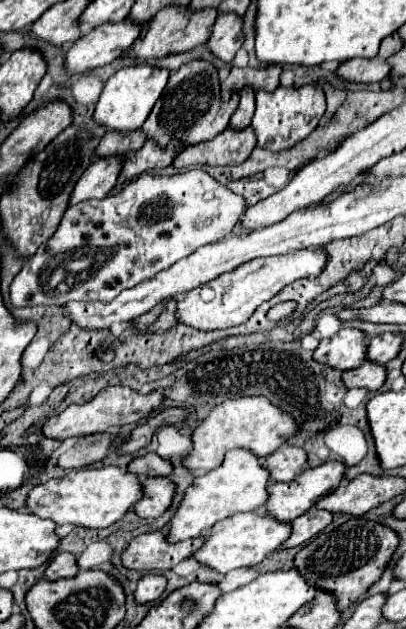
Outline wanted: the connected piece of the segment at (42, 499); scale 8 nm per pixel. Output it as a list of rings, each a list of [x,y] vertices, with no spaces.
[[[102,466],[102,468],[80,468],[70,470],[64,478],[48,480],[38,484],[28,494],[28,506],[40,518],[50,518],[58,526],[72,522],[76,526],[86,528],[108,528],[114,522],[122,520],[124,514],[144,496],[142,480],[136,474],[118,468],[118,466]]]

